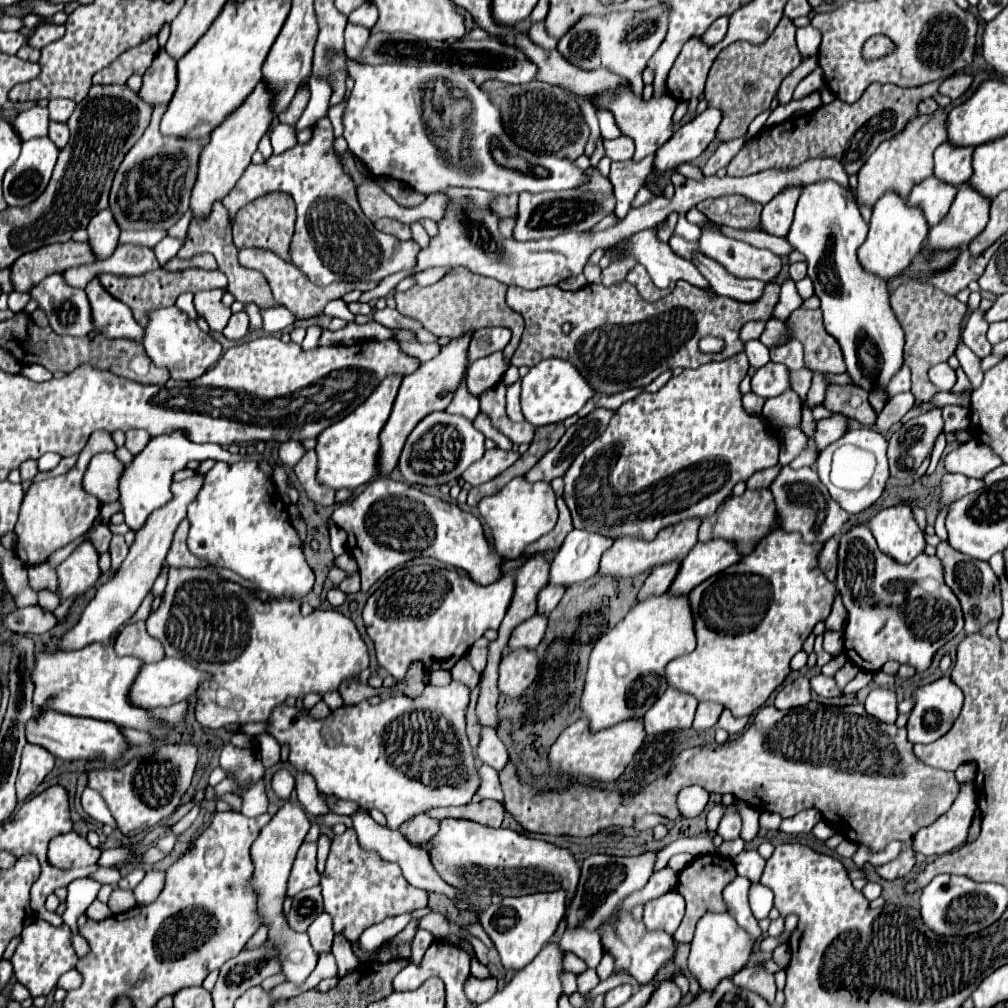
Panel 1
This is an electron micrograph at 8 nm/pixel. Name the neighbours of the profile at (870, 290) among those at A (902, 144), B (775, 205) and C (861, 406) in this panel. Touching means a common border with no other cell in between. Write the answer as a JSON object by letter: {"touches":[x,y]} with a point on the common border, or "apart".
{"A":{"touches":[855,199]},"B":{"touches":[794,212]},"C":{"touches":[860,387]}}

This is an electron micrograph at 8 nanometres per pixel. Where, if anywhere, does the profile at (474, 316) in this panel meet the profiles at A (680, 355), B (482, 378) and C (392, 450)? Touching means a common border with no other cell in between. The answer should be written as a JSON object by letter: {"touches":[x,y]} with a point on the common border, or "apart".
{"A":{"touches":[521,316]},"B":{"touches":[503,359]},"C":{"touches":[461,335]}}

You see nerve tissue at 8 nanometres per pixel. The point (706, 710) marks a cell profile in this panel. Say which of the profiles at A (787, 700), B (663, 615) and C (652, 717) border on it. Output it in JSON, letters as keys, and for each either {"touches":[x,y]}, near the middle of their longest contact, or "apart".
{"A":"apart","B":"apart","C":{"touches":[694,714]}}

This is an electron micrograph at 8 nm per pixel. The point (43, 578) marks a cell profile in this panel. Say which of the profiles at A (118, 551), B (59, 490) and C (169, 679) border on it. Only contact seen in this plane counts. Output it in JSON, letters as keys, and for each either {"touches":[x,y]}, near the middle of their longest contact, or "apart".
{"A":"apart","B":{"touches":[36,564]},"C":"apart"}

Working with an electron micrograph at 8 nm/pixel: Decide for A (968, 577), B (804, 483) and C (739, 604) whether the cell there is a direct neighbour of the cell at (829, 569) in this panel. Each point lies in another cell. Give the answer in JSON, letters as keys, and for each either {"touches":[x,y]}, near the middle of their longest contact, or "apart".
{"A":"apart","B":{"touches":[830,538]},"C":{"touches":[820,568]}}

